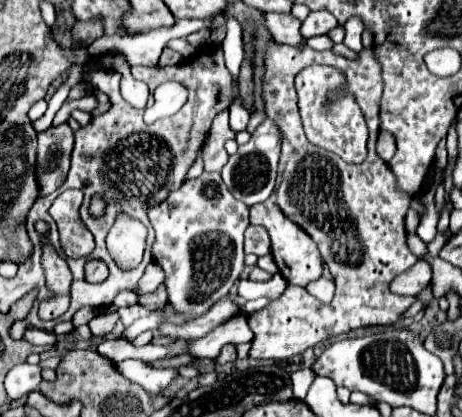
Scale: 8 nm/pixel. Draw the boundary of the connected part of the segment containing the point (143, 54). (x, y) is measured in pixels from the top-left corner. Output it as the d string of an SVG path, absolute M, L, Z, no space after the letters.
M178 20L172 28L160 28L144 34L134 34L134 36L102 36L96 39L89 47L89 55L97 59L110 49L117 49L128 66L148 66L154 68L160 52L164 50L166 42L172 38L186 38L192 32L198 32L202 28L212 28L212 20Z

